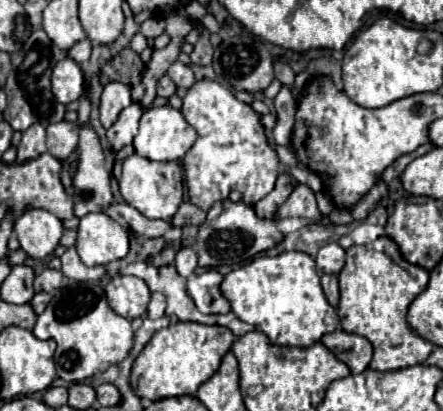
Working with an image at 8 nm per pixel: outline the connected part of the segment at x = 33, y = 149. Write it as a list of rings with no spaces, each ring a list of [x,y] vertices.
[[[35,123],[31,125],[21,139],[21,145],[17,147],[17,163],[25,163],[31,159],[37,159],[41,153],[45,153],[45,127]]]

